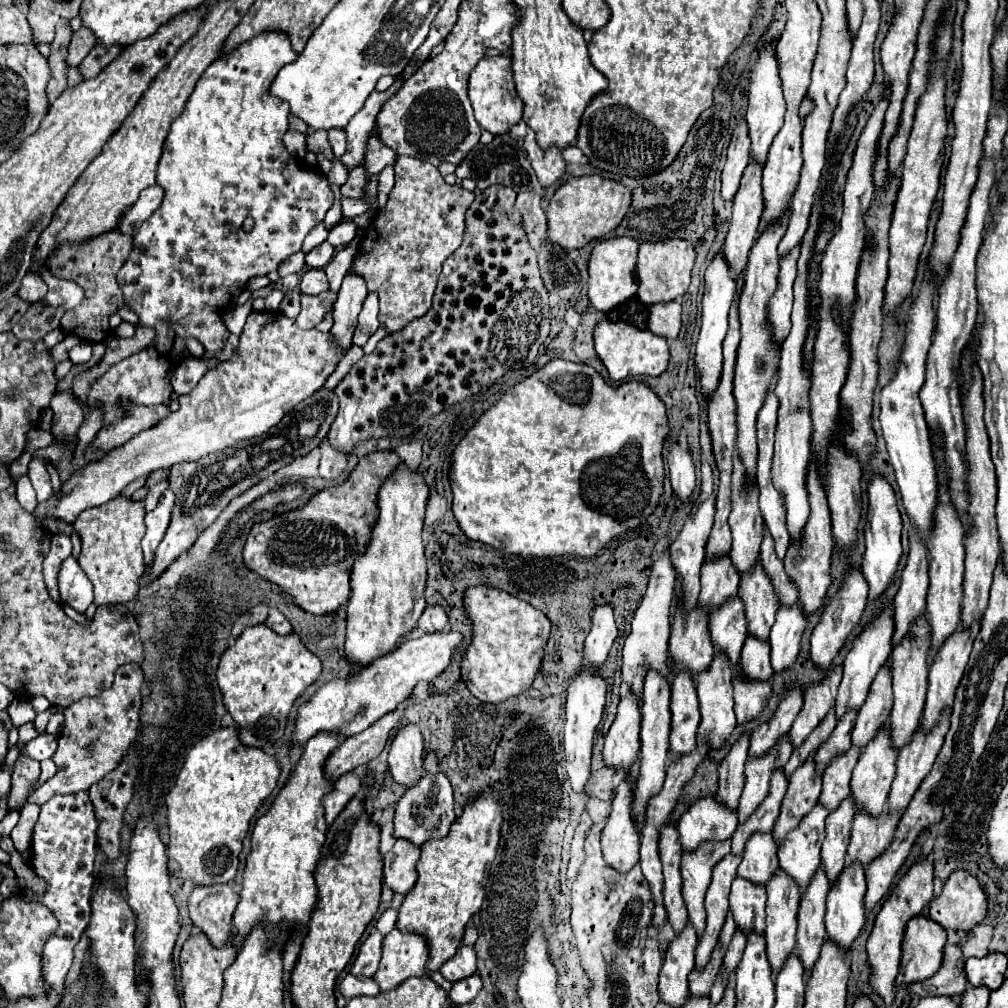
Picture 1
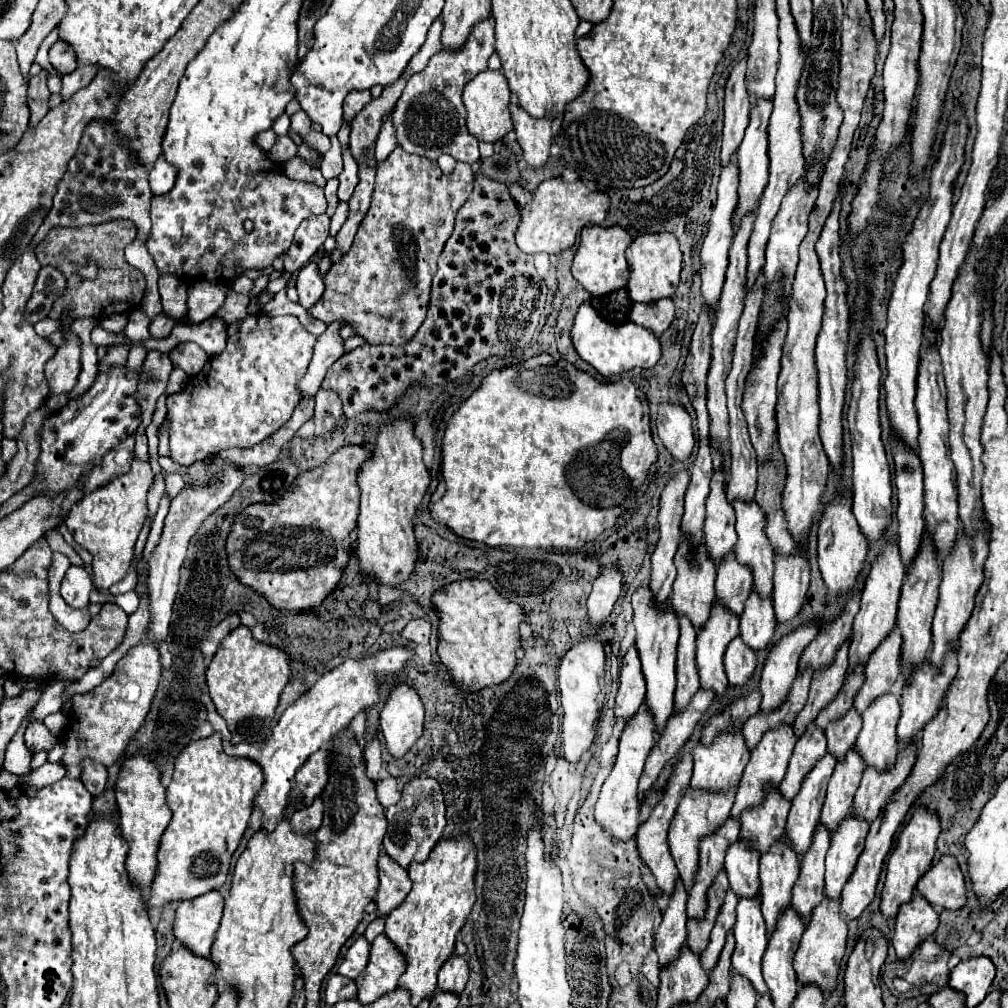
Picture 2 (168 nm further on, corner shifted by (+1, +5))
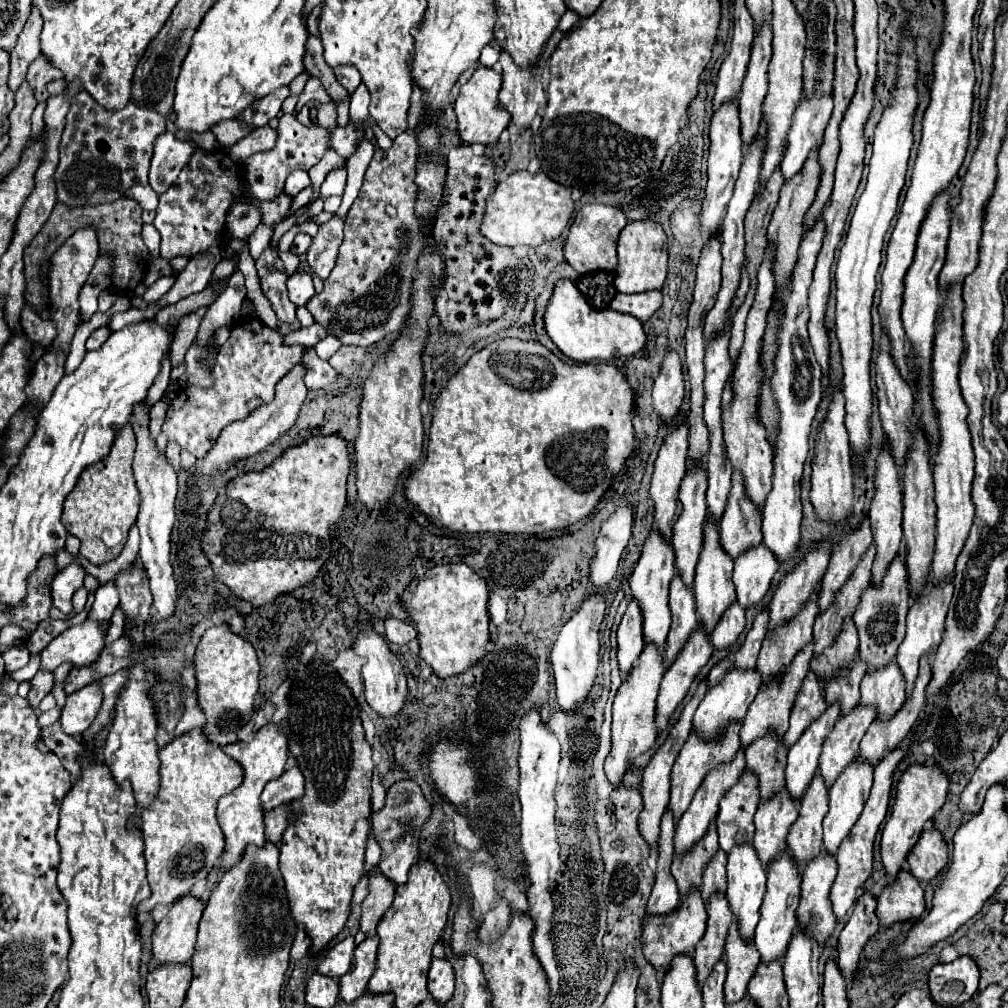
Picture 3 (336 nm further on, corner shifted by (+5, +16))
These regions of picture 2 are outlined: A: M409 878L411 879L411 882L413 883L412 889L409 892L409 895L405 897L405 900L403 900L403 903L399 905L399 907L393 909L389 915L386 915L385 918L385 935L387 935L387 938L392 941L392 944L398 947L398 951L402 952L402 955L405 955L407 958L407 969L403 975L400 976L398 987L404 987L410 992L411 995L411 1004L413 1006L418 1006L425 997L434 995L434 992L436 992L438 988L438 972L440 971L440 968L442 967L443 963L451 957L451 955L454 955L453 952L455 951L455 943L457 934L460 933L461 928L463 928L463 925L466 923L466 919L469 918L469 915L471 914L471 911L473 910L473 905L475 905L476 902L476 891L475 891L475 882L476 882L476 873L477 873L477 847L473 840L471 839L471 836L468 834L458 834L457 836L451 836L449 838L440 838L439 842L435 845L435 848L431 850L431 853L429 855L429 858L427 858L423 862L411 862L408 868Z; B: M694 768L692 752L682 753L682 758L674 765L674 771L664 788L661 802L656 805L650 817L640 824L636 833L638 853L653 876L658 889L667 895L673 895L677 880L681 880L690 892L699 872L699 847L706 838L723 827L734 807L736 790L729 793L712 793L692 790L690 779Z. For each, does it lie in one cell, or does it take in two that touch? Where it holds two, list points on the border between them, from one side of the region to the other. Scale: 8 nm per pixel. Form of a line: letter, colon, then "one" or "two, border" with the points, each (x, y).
A: one
B: two, border (689, 785), (678, 803), (676, 813), (668, 829), (669, 852), (679, 878)

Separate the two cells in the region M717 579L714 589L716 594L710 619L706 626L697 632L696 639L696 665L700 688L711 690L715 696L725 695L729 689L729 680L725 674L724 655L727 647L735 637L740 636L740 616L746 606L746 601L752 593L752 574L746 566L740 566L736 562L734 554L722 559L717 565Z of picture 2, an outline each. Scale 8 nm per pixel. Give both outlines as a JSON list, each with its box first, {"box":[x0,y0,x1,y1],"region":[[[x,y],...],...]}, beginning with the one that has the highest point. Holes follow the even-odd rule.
[{"box":[715,554,752,617],"region":[[[731,554],[717,565],[716,577],[715,604],[722,606],[724,610],[731,611],[732,615],[740,617],[752,593],[751,571],[746,566],[740,566],[736,562],[735,555]]]},{"box":[695,604,740,696],"region":[[[714,604],[706,626],[697,632],[695,659],[700,688],[711,690],[715,696],[727,693],[724,655],[729,643],[738,636],[740,618]]]}]

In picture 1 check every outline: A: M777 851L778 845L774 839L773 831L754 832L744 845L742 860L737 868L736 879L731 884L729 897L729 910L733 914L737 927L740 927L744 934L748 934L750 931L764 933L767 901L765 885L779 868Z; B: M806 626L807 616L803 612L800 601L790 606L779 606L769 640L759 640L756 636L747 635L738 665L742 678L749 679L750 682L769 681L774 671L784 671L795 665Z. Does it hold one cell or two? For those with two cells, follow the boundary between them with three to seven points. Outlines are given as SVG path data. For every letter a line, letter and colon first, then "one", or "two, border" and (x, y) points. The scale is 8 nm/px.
A: two, border (737, 876), (751, 881), (764, 885)
B: two, border (769, 640), (770, 665), (773, 671)

